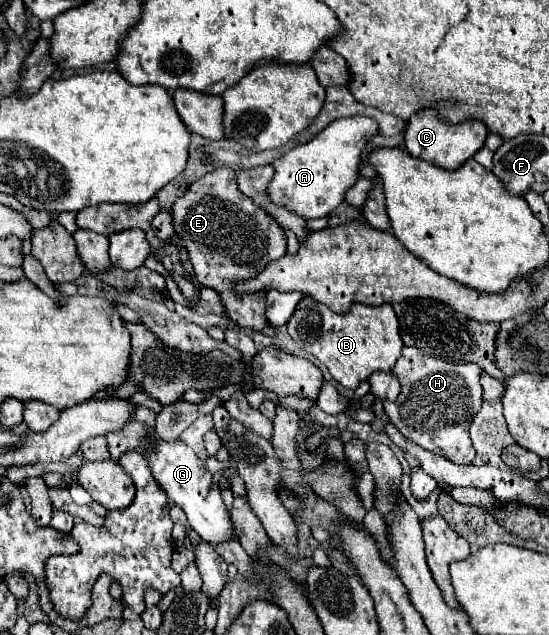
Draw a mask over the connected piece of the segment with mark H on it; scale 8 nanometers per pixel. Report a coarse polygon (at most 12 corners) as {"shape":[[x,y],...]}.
{"shape":[[405,346],[385,402],[413,444],[471,464],[481,368]]}

